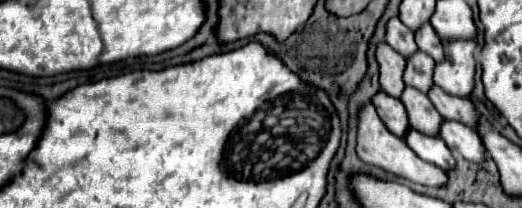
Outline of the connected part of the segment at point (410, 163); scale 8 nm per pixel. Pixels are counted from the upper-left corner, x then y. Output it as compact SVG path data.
M370 103L362 105L358 111L358 137L356 137L356 153L362 161L372 163L382 167L388 173L394 173L398 177L404 177L412 183L418 185L428 185L428 187L440 187L446 185L446 175L440 167L426 163L422 159L418 159L418 155L414 155L414 151L404 143L404 139L398 139L396 135L390 135L390 131L386 131L384 123L378 119L374 107Z

